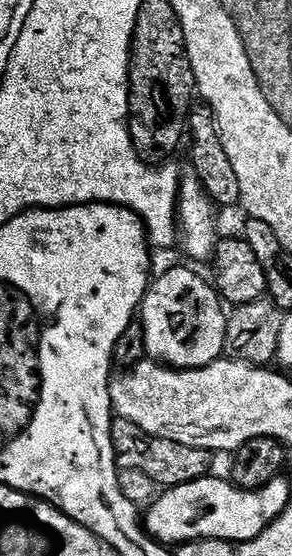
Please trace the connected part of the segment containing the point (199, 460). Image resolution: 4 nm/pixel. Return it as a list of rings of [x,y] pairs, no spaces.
[[[121,414],[113,417],[111,442],[113,443],[113,452],[117,455],[118,469],[140,470],[142,474],[155,478],[155,482],[165,490],[175,486],[183,486],[187,482],[201,480],[214,471],[214,453],[208,452],[206,448],[183,446],[183,442],[155,438],[155,434],[147,434],[147,430],[139,430],[136,419],[128,420]]]

